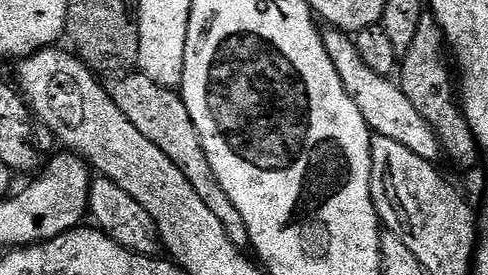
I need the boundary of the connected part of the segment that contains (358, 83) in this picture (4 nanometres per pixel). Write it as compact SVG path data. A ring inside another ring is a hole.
M326 28L323 36L331 63L335 65L335 71L339 73L339 79L343 83L347 95L351 95L355 107L359 107L359 115L363 115L370 130L376 136L395 139L395 143L403 143L403 147L407 147L407 151L415 151L415 155L419 155L419 159L436 162L442 156L439 139L427 123L427 119L423 119L423 115L419 115L419 111L415 111L411 99L407 99L407 95L403 95L400 84L383 75L375 75L375 71L371 71L371 67L364 64L363 59L359 59L357 42L350 34Z

